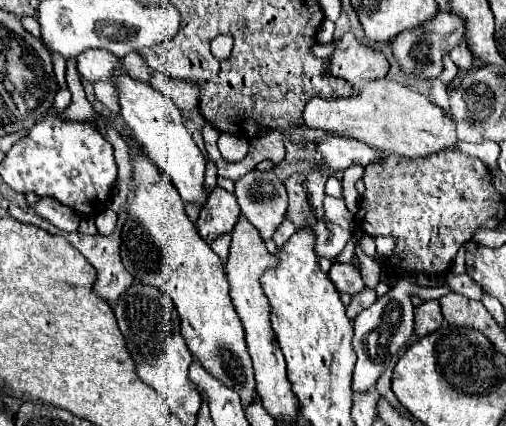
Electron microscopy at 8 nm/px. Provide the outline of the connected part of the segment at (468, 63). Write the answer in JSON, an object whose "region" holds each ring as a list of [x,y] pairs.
{"region":[[[461,41],[449,55],[451,55],[453,63],[455,63],[459,69],[463,69],[463,73],[467,73],[467,71],[473,67],[473,55],[471,55],[471,51],[467,49],[467,43]]]}

